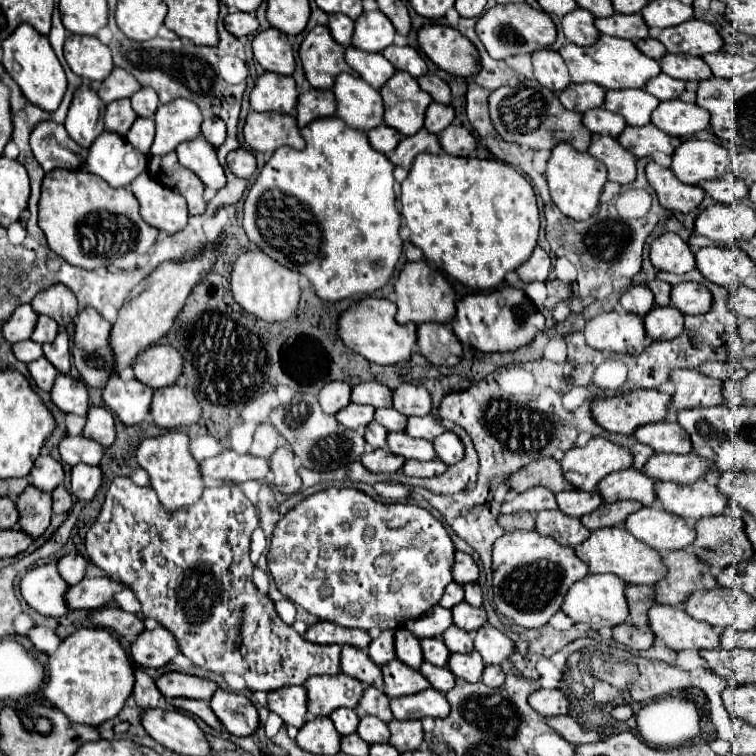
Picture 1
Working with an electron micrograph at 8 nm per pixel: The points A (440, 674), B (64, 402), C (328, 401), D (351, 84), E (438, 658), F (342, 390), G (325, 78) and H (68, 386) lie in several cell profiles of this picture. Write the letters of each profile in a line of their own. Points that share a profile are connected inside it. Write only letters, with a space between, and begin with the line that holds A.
A
B H
C F
D
E
G

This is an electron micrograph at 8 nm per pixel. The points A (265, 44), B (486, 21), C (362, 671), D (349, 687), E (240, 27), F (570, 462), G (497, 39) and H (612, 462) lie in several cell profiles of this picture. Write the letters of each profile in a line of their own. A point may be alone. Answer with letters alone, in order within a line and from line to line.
A
B G
C
D
E
F H

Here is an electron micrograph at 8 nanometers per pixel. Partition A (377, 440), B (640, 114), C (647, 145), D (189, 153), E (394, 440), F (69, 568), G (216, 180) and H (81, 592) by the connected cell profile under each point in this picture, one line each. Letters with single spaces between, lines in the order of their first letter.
A
B
C
D G
E
F
H

